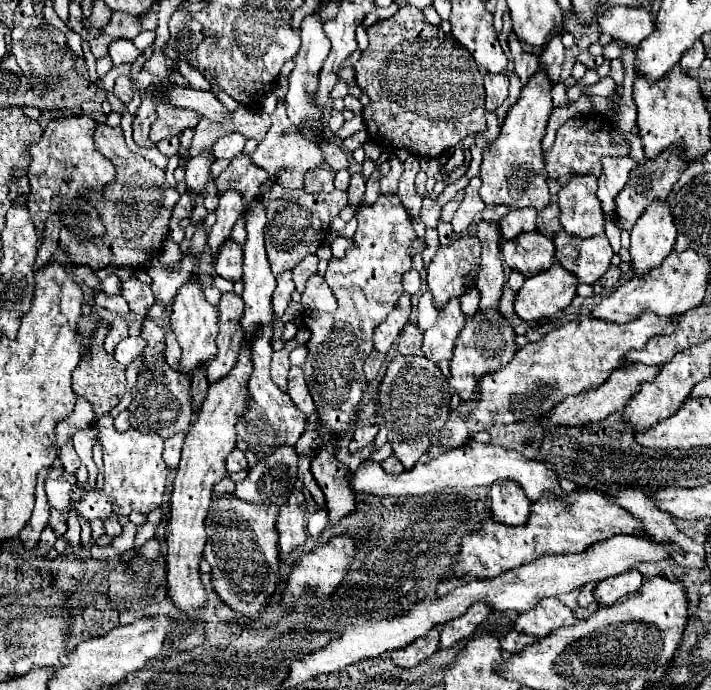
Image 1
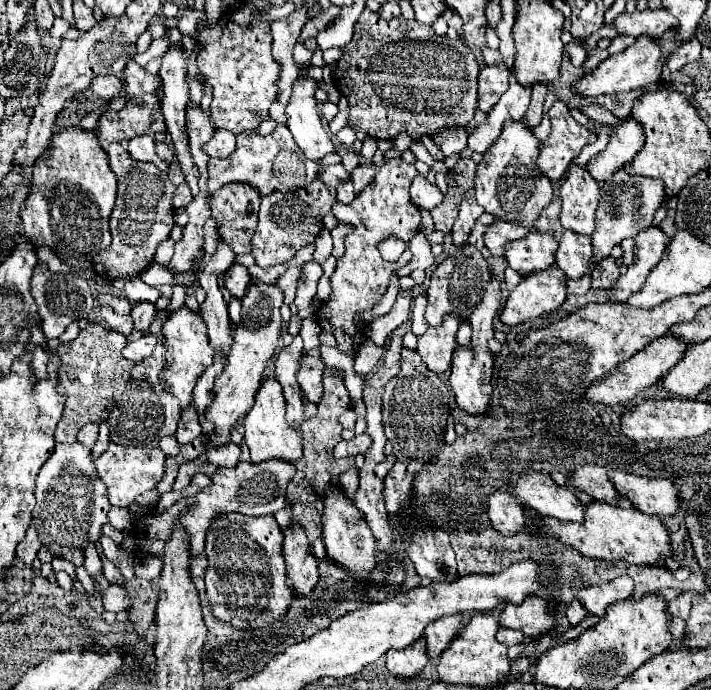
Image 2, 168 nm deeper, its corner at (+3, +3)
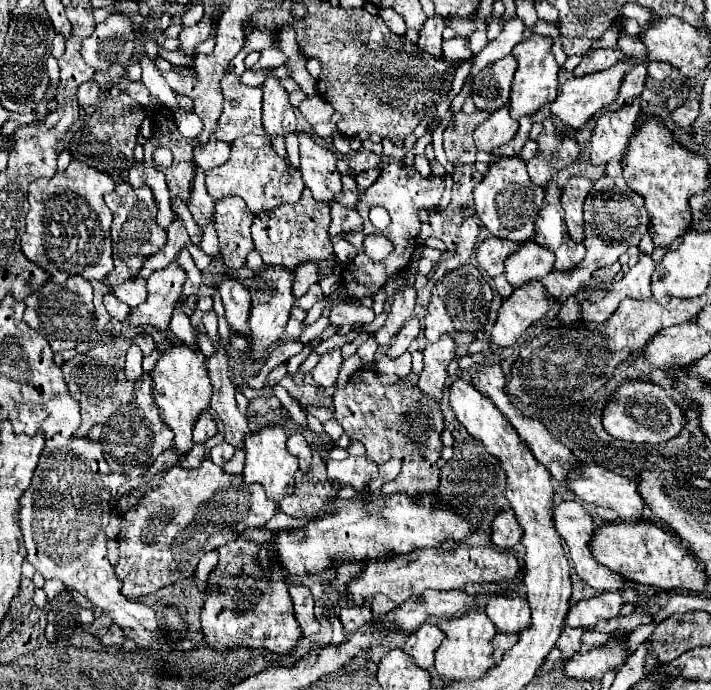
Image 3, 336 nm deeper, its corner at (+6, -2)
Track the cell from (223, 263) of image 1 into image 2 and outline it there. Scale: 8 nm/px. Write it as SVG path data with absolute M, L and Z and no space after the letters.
M233 263L233 265L229 267L229 271L225 273L223 281L225 281L225 289L227 289L233 297L243 299L243 297L245 297L245 291L247 291L247 285L251 283L251 275L249 275L247 267L243 267L243 265L239 265L239 263Z

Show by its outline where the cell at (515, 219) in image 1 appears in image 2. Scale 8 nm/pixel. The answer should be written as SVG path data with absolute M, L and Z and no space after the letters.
M495 219L495 223L485 231L483 239L485 239L485 247L489 249L491 255L505 255L505 245L509 241L523 239L525 233L529 233L529 231L525 231L525 227L517 227L513 223Z

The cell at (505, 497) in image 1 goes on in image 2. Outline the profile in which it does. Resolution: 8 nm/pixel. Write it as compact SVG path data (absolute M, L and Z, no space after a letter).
M497 491L489 497L489 519L493 529L503 537L517 535L527 521L523 505L507 491Z

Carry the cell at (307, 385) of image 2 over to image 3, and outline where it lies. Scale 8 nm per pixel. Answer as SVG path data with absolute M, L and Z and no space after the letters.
M334 348L326 354L322 354L320 362L314 366L312 370L312 378L314 378L314 384L316 386L322 386L322 388L330 388L338 376L338 370L340 370L340 364L342 364L342 356L340 356L340 348Z

